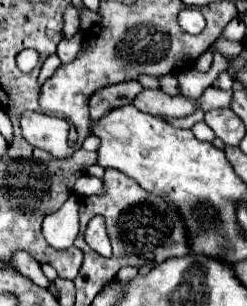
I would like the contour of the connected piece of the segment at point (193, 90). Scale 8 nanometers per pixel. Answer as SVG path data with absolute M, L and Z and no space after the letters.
M213 43L209 51L213 55L213 61L210 69L206 73L198 71L198 69L186 69L186 71L180 71L176 77L178 77L178 89L180 89L180 95L186 95L190 99L198 99L206 87L214 85L214 81L218 79L218 75L228 69L228 63L226 59L216 50Z

